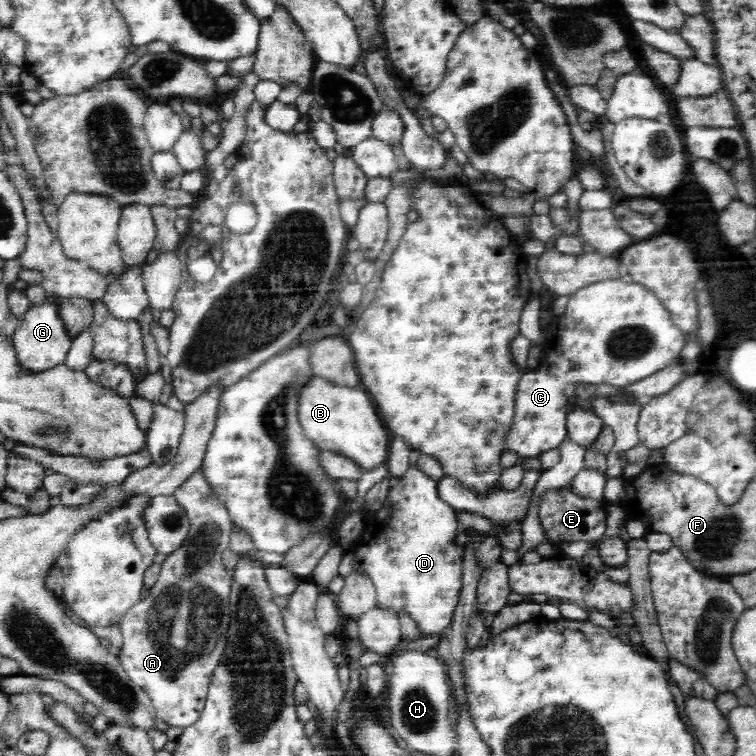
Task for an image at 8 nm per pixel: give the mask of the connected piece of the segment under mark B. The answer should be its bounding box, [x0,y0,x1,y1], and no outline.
[298,376,389,472]

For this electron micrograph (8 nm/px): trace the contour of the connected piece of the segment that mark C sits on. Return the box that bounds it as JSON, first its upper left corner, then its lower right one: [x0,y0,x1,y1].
[504,279,684,458]

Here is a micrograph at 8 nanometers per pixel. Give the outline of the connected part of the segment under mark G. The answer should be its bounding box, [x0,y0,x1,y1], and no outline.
[11,301,72,371]

